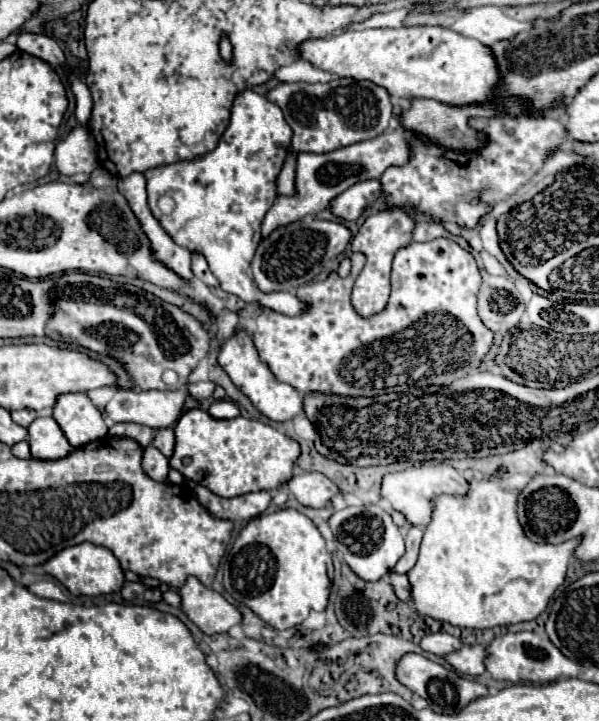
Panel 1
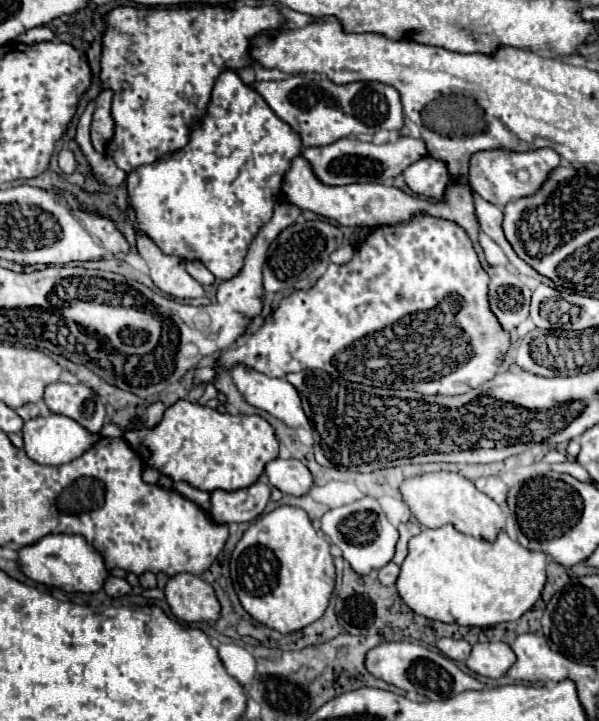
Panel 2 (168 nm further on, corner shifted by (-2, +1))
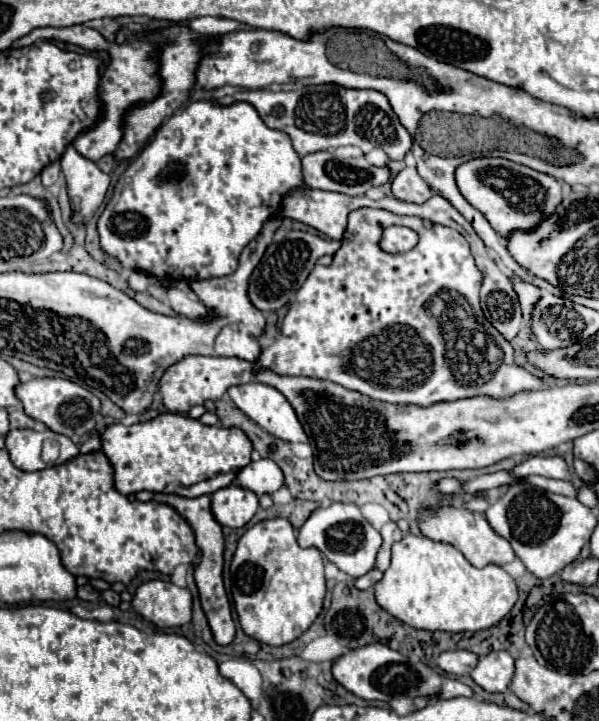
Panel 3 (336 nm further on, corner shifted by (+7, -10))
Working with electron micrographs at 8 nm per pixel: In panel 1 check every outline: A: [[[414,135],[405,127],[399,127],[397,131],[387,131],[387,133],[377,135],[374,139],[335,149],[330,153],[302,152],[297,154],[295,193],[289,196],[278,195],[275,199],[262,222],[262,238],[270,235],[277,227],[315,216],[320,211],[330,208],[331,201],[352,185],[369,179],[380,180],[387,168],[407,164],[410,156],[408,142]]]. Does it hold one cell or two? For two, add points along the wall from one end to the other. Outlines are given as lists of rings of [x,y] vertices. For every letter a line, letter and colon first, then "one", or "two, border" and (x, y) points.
A: one

